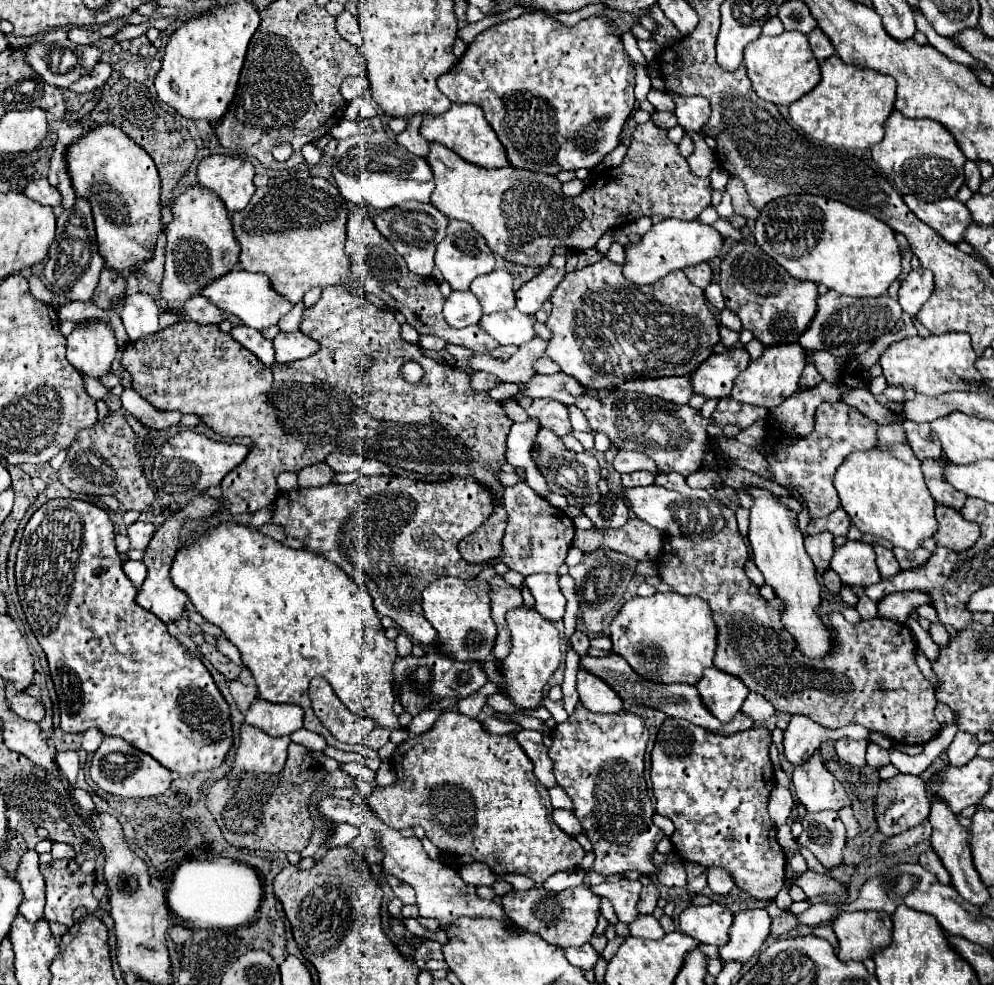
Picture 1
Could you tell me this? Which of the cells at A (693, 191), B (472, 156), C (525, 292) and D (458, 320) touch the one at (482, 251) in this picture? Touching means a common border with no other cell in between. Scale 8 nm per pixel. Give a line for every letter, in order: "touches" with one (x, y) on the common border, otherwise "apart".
A: touches (475, 231)
B: apart
C: apart
D: touches (461, 291)

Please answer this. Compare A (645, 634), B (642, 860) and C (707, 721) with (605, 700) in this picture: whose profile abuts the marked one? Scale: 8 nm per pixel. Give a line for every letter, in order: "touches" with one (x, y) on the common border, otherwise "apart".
A: apart
B: touches (599, 712)
C: touches (607, 685)

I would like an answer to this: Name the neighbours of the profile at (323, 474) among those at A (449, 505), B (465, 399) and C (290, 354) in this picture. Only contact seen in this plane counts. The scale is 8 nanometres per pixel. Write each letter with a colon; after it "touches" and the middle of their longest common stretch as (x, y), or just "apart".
A: touches (315, 486)
B: touches (309, 466)
C: apart

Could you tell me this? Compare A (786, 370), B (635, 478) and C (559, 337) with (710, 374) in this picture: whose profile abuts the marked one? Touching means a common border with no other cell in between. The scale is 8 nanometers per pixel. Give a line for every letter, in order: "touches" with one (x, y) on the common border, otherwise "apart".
A: touches (737, 376)
B: apart
C: touches (699, 364)

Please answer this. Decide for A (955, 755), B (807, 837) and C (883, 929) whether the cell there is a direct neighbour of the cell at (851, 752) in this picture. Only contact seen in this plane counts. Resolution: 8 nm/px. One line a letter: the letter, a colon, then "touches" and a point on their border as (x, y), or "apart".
A: apart
B: apart
C: apart

